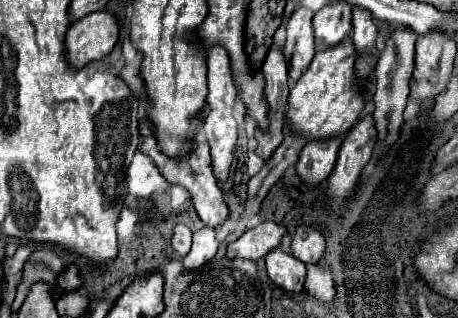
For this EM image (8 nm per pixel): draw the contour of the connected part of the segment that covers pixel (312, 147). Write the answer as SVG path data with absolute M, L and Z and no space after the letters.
M326 138L326 140L310 140L302 152L300 160L296 164L296 172L306 184L320 184L326 180L336 164L336 152L342 144L342 138Z

